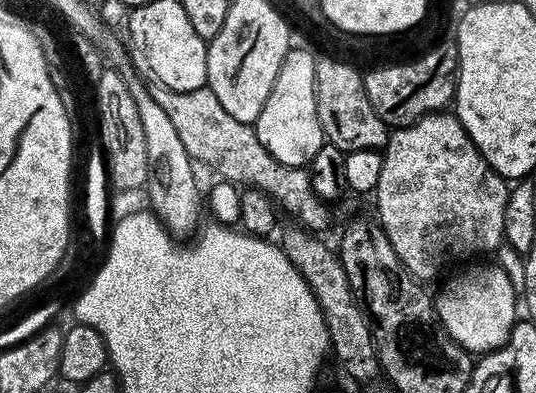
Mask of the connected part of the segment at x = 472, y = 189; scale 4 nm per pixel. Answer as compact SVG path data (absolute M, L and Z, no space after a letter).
M442 110L424 116L406 128L393 128L383 149L383 170L379 174L376 219L387 234L403 266L422 282L433 280L448 264L464 256L496 253L505 239L503 210L507 210L510 185L483 158L471 142L461 119Z

